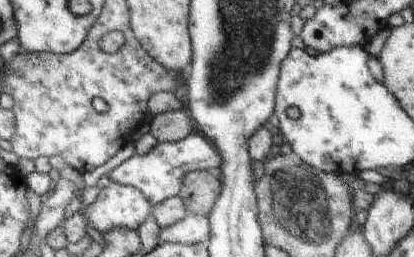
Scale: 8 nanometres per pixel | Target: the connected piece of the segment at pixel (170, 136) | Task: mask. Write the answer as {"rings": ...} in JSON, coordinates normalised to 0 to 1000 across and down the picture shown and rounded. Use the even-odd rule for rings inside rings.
{"rings":[[[444,432],[377,447],[360,475],[360,518],[382,556],[423,556],[464,521],[464,486]]]}

